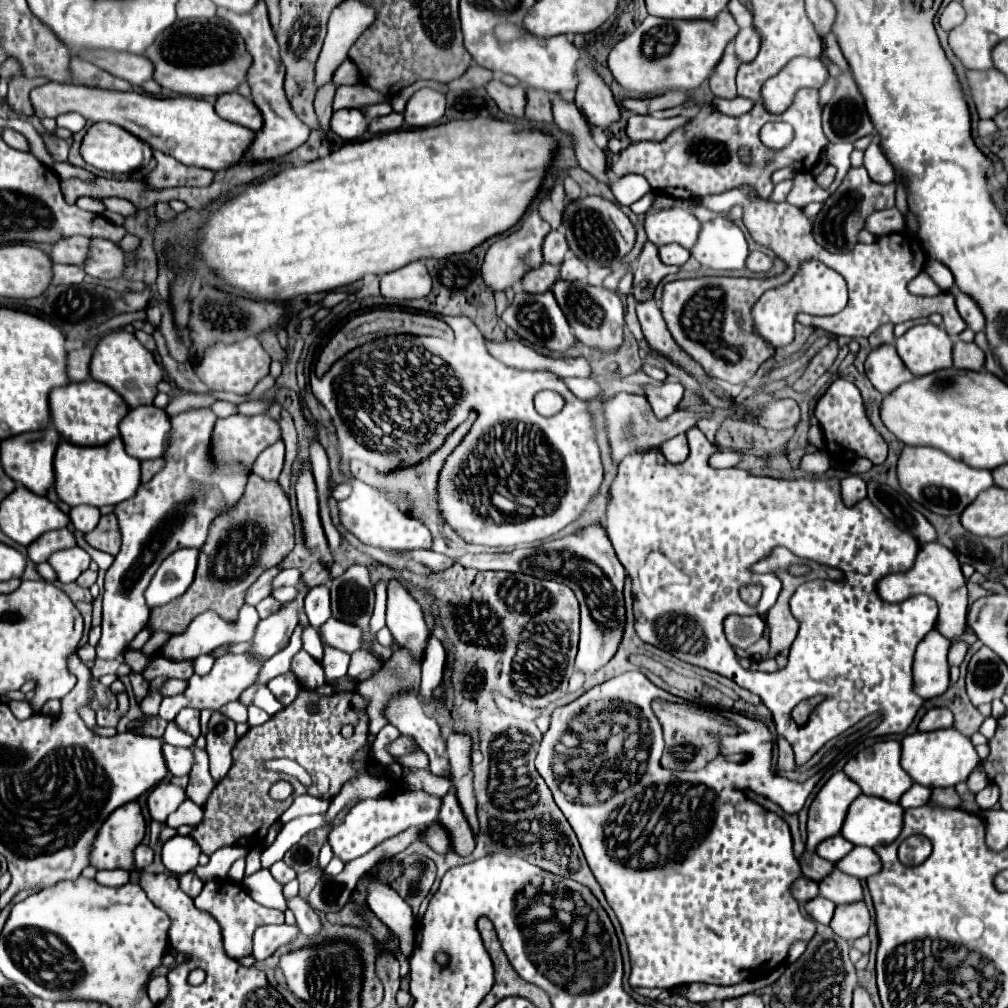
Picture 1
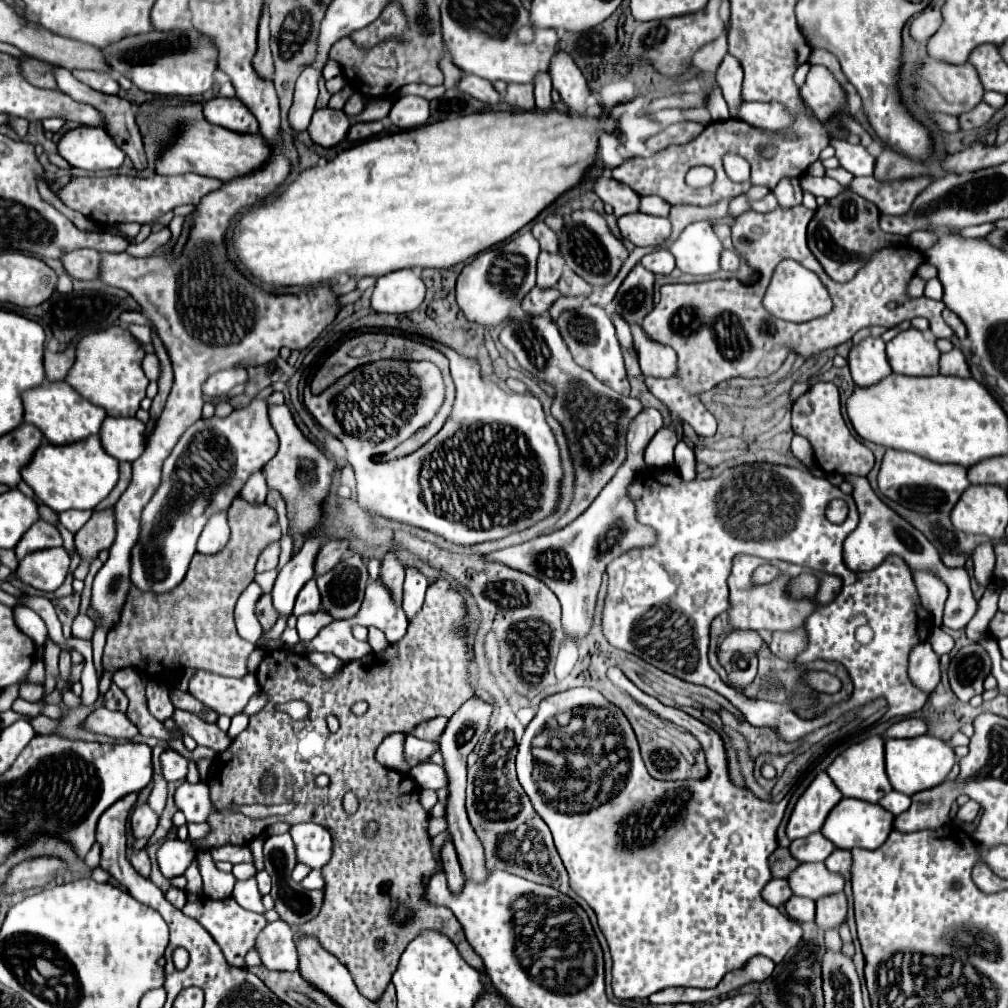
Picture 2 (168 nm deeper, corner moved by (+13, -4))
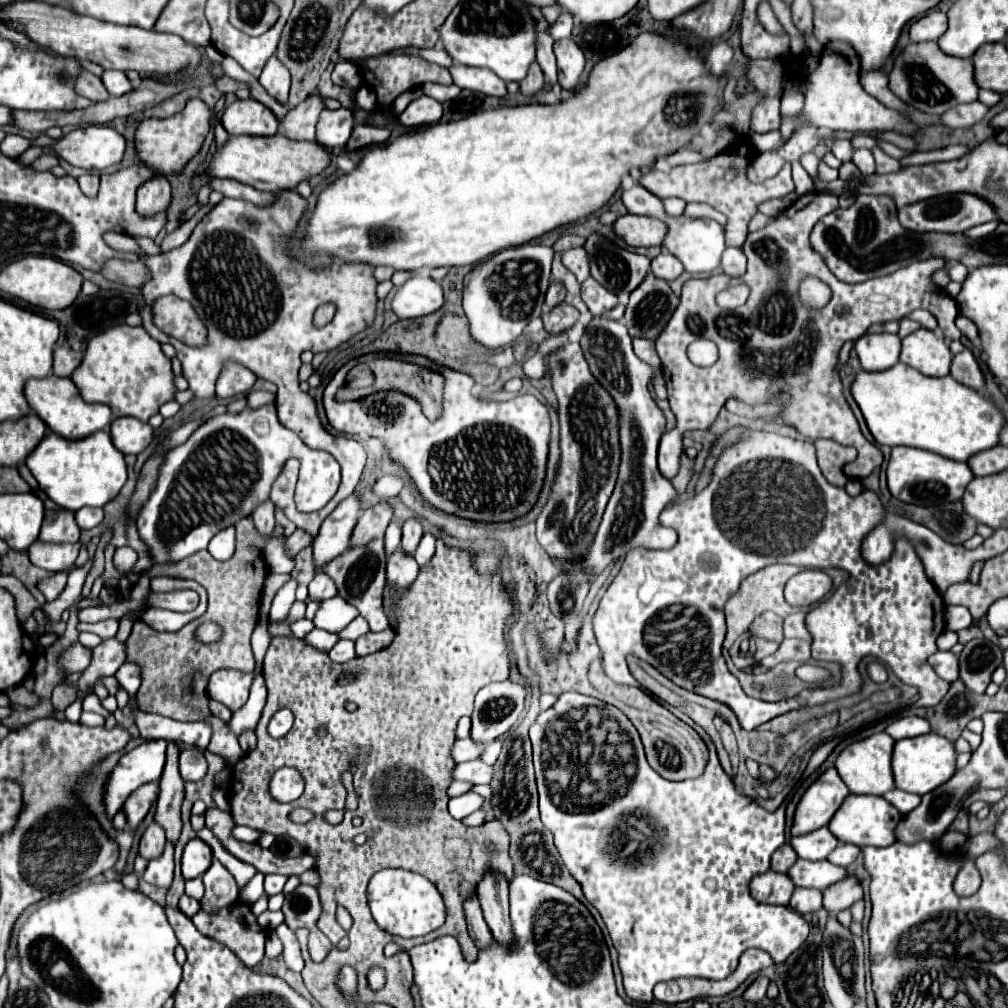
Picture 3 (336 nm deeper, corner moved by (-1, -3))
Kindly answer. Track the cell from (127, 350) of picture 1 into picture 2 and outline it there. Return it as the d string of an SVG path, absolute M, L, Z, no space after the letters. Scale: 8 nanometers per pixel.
M111 326L101 332L87 334L77 344L77 358L65 382L73 386L85 400L107 410L107 416L135 416L147 390L147 376L141 368L145 358L143 346L127 328Z

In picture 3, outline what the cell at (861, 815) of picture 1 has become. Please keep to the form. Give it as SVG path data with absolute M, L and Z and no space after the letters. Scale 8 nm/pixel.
M849 795L843 801L843 807L833 815L829 829L841 843L851 843L857 847L865 845L875 845L875 847L889 847L891 843L897 841L895 837L895 827L901 821L901 813L887 803L883 797L873 797L873 795Z

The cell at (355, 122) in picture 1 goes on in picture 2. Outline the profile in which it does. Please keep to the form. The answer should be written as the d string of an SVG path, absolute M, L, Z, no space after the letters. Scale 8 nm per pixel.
M321 108L321 110L315 110L315 114L311 118L309 136L315 144L319 144L323 148L331 148L345 138L349 126L351 126L351 122L343 110Z

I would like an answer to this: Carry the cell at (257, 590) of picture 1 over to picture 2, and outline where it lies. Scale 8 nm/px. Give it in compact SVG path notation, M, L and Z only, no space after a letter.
M273 542L269 544L261 556L259 556L259 562L257 562L257 572L265 572L265 570L275 570L277 568L277 560L279 560L279 542Z

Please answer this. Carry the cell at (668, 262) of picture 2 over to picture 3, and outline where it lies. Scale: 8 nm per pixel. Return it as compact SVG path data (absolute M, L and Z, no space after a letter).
M661 253L651 261L651 269L659 279L673 281L683 273L683 263L671 253Z

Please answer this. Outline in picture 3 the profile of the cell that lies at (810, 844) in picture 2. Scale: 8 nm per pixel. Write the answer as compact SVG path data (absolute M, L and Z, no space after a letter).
M823 827L819 831L793 837L791 845L801 859L821 861L821 859L827 859L829 853L839 845L839 839L835 839L835 835L827 827Z

